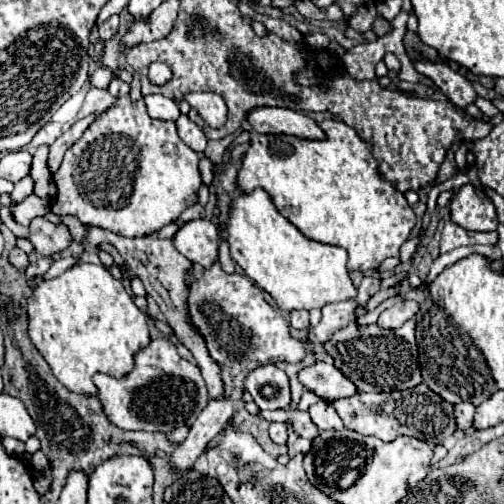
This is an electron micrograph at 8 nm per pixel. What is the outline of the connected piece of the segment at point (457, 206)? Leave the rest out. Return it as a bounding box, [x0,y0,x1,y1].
[451,183,497,231]

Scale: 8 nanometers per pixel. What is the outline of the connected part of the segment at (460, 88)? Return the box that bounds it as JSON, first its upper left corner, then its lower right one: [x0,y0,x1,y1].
[415,61,477,111]

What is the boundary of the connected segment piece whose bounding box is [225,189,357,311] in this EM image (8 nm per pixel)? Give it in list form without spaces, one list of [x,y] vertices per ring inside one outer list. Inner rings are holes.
[[[265,189],[239,193],[229,203],[225,229],[233,261],[275,299],[279,309],[321,309],[327,303],[347,301],[357,295],[347,271],[347,251],[307,239],[275,209]]]

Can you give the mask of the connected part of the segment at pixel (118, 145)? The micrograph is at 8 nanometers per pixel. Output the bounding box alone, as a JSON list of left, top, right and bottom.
[51,101,201,237]

